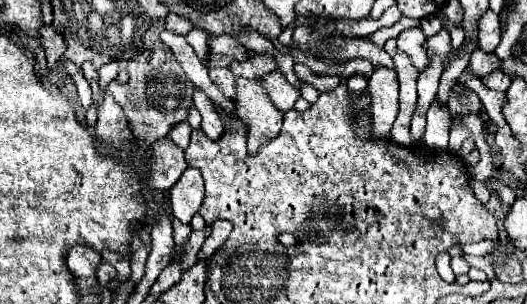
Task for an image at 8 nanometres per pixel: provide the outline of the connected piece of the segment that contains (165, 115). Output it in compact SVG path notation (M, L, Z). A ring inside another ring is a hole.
M153 21L153 27L143 35L145 51L129 61L127 73L129 81L127 85L119 85L117 81L111 81L107 91L113 95L113 99L123 107L125 117L129 121L131 131L145 143L153 145L157 139L167 137L173 125L185 121L189 117L189 109L193 109L193 93L197 87L187 79L179 63L173 59L173 55L167 51L167 45L163 45L157 35L161 35L165 21Z

